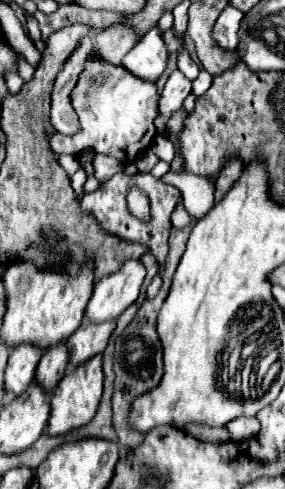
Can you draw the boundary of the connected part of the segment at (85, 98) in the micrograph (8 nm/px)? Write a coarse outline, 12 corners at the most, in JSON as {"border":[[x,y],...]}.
{"border":[[86,60],[72,90],[74,136],[84,150],[122,164],[152,144],[158,90],[122,66]]}

